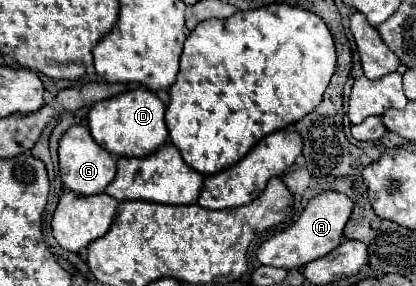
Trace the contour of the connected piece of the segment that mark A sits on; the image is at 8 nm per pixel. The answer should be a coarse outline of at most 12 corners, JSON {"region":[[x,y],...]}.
{"region":[[322,192],[288,230],[258,248],[264,266],[292,270],[340,244],[354,202]]}

